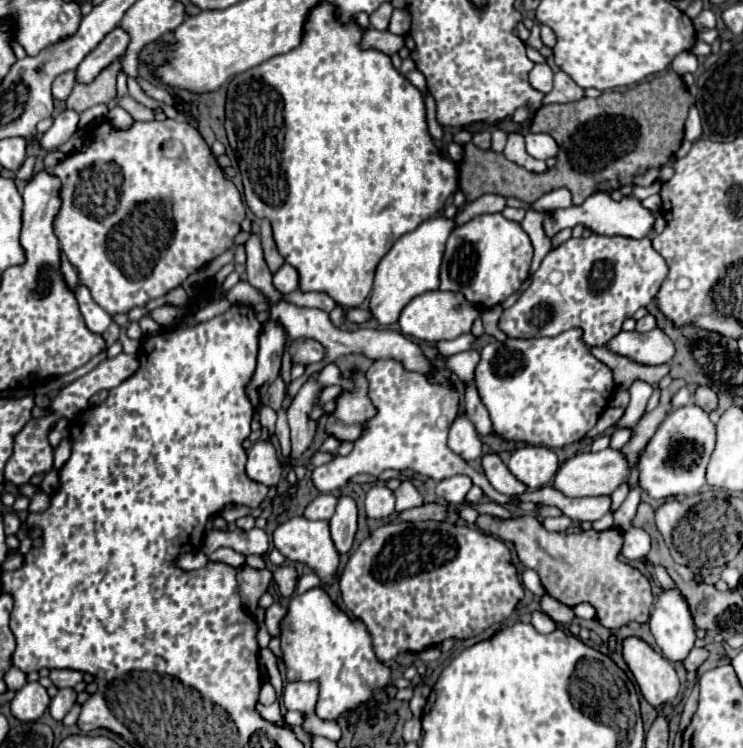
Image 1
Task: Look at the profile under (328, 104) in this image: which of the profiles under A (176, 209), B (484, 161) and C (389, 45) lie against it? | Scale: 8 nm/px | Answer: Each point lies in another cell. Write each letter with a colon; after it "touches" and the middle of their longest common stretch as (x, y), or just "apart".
A: touches (244, 202)
B: touches (457, 175)
C: touches (371, 47)

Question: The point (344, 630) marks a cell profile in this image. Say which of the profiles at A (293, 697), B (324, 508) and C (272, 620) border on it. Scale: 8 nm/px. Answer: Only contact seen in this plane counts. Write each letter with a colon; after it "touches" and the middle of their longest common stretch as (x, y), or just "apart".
A: touches (308, 681)
B: apart
C: touches (281, 620)

